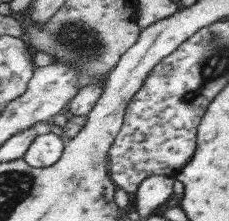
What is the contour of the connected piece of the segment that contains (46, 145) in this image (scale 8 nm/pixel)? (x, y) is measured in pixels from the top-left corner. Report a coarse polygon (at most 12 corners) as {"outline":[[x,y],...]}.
{"outline":[[53,133],[32,143],[25,159],[34,168],[56,165],[67,141]]}

